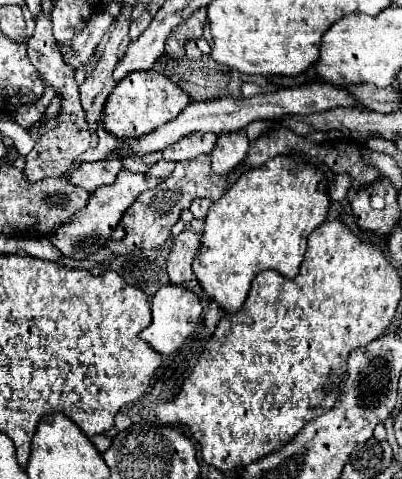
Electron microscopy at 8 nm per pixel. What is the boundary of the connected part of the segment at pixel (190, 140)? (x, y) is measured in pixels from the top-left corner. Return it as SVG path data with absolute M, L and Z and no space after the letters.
M193 132L193 134L183 136L175 144L167 146L163 150L163 158L165 160L173 160L173 162L193 160L195 156L211 154L213 148L215 148L215 142L217 142L217 138L211 132Z

